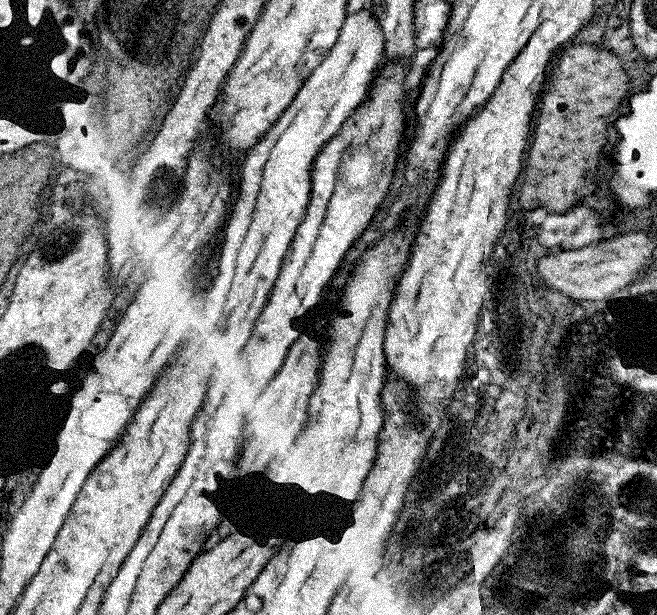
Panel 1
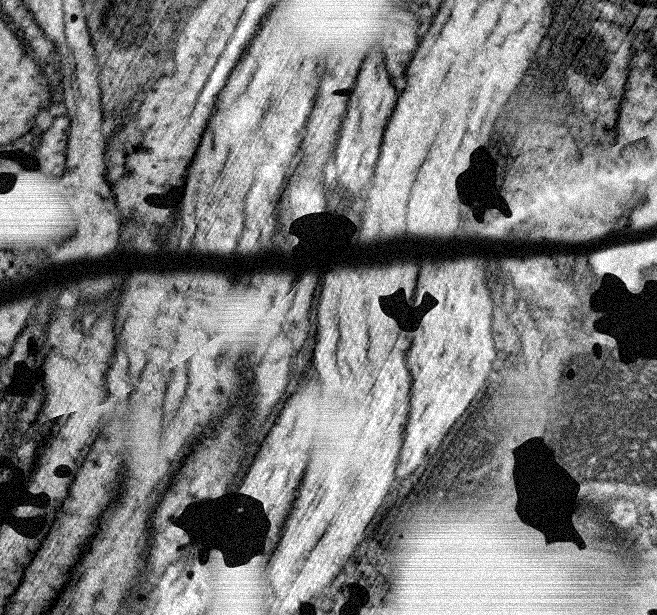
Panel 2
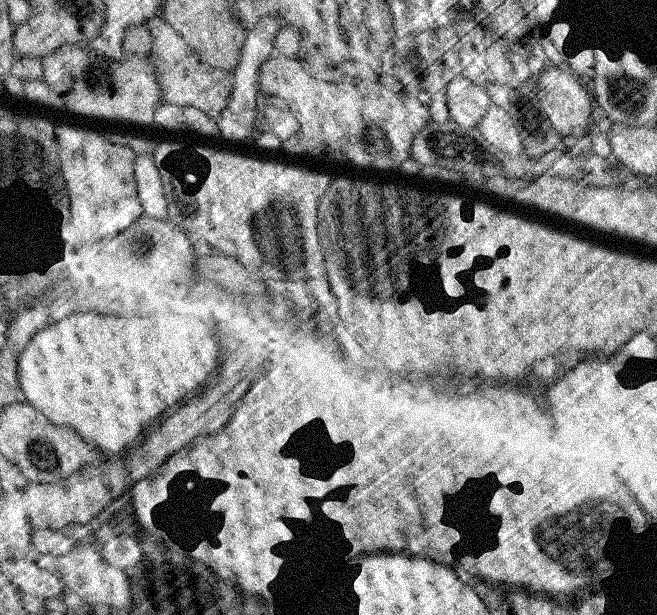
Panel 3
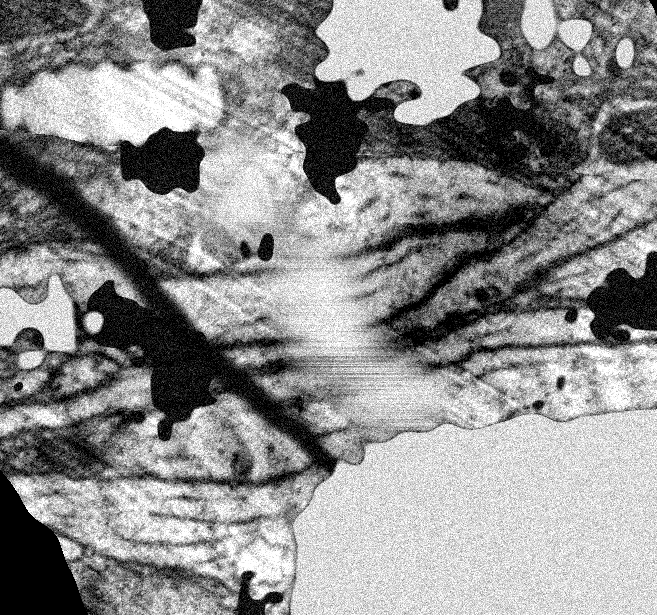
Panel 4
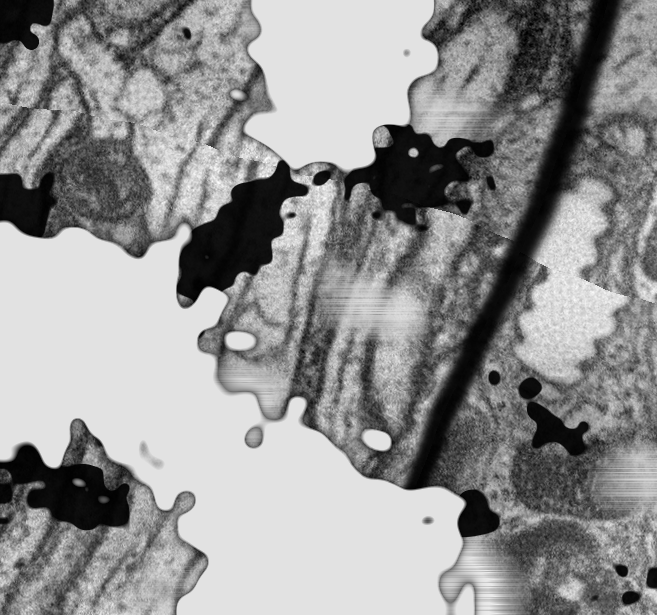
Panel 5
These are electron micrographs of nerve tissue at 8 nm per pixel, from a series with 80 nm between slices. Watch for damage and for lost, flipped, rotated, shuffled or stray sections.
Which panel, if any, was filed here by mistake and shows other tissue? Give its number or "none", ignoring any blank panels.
3

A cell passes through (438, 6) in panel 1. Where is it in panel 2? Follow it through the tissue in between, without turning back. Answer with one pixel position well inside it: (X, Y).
(399, 35)

